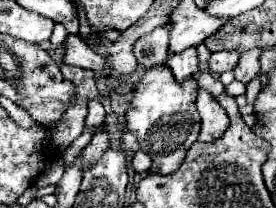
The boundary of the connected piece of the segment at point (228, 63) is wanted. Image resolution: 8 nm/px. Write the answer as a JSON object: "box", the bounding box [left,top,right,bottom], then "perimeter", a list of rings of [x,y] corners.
{"box":[208,50,240,74],"perimeter":[[[220,50],[220,52],[214,52],[214,54],[212,54],[212,58],[208,60],[208,66],[210,66],[210,70],[222,74],[222,72],[232,70],[232,68],[236,66],[238,56],[240,56],[240,54],[234,52],[234,50]]]}

